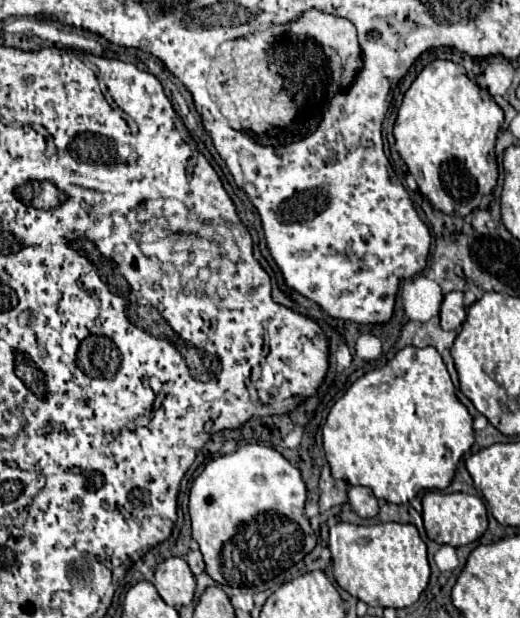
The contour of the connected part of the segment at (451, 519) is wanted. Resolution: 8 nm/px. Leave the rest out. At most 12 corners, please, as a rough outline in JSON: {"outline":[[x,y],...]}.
{"outline":[[426,492],[430,540],[466,546],[486,528],[480,496]]}

